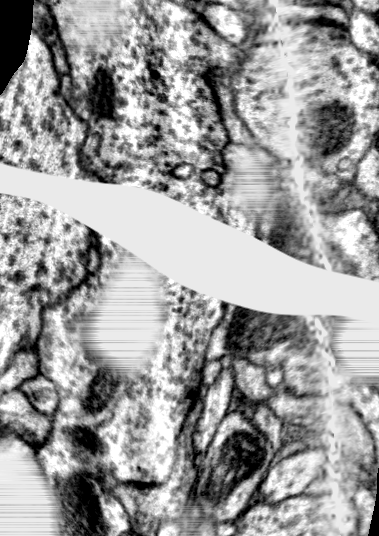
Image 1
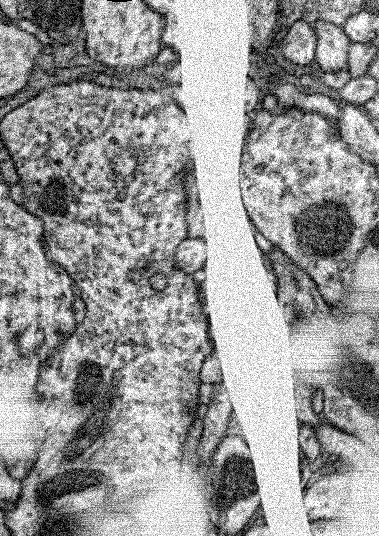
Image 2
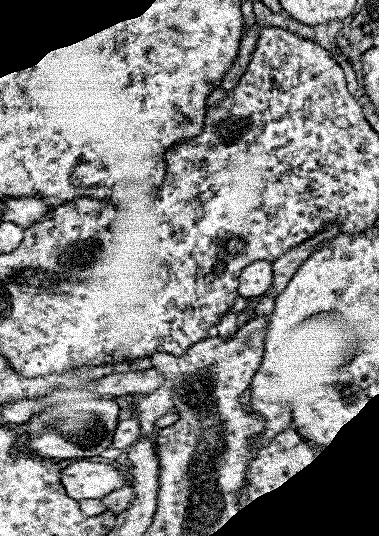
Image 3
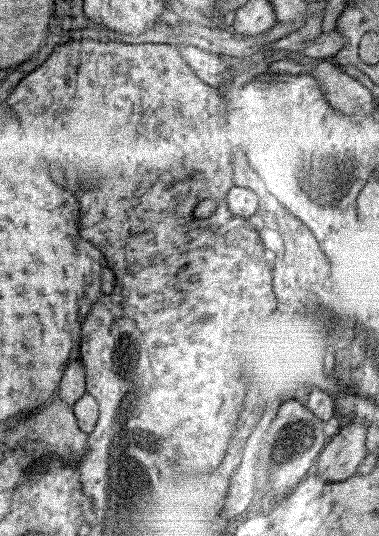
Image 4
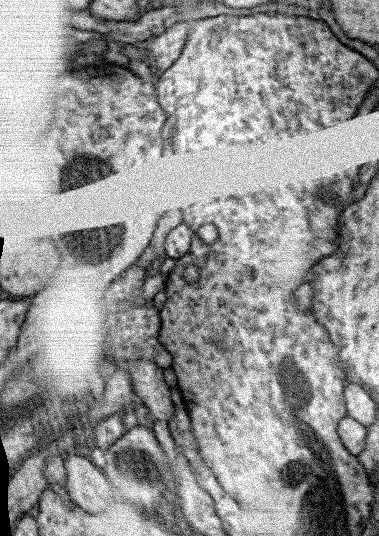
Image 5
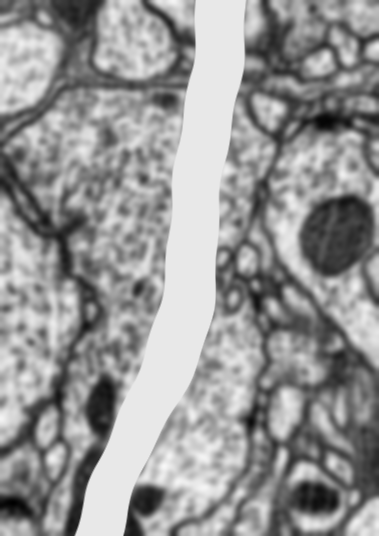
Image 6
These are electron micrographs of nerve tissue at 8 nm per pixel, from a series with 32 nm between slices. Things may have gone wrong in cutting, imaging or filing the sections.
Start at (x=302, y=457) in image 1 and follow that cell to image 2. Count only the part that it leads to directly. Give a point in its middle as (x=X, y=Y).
(x=324, y=499)

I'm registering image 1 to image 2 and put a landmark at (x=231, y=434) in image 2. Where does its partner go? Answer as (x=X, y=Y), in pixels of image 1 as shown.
(x=232, y=411)

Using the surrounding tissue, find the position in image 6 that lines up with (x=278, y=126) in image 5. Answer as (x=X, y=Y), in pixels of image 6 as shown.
(x=111, y=187)

